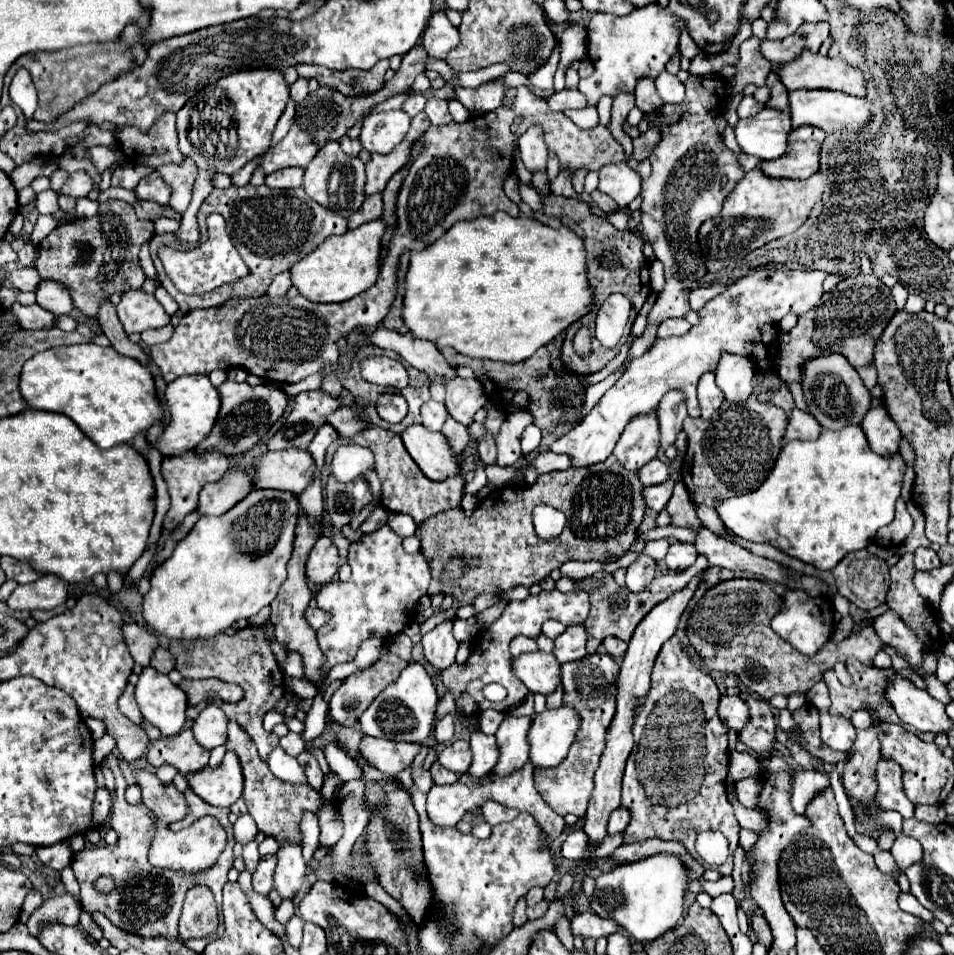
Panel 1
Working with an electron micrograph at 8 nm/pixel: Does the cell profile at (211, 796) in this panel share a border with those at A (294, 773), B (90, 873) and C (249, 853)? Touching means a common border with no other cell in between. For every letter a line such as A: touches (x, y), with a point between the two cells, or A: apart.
A: apart
B: touches (207, 801)
C: apart

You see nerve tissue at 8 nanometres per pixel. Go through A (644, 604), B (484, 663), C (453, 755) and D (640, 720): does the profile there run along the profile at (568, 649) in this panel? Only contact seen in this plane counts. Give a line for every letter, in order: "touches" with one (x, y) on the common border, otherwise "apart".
A: touches (587, 638)
B: touches (575, 623)
C: apart
D: apart

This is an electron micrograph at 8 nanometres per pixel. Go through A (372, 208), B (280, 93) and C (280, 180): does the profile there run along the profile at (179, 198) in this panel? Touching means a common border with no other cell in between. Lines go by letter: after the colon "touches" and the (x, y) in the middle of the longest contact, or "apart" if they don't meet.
A: apart
B: touches (192, 160)
C: apart

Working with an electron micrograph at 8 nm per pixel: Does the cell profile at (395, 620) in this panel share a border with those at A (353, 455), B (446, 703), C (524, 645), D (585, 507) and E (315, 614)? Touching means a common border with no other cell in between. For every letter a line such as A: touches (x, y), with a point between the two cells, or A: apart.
A: apart
B: apart
C: apart
D: touches (430, 569)
E: touches (328, 617)

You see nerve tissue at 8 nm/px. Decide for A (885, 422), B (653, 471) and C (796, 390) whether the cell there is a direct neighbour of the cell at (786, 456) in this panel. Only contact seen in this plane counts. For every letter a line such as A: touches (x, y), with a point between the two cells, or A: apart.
A: touches (871, 448)
B: apart
C: apart

